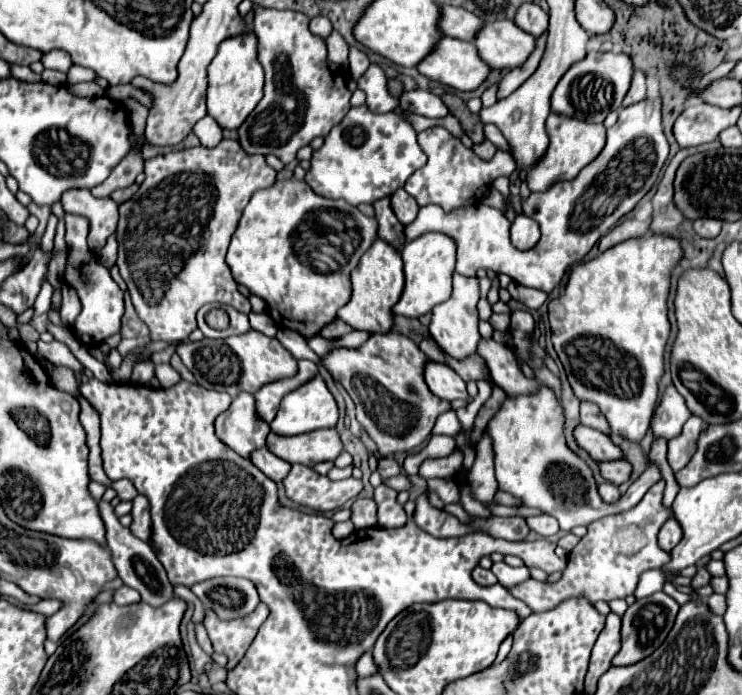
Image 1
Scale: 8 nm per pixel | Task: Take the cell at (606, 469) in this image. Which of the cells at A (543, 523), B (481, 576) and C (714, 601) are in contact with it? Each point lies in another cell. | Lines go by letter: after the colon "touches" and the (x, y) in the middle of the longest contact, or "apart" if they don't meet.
A: apart
B: apart
C: apart

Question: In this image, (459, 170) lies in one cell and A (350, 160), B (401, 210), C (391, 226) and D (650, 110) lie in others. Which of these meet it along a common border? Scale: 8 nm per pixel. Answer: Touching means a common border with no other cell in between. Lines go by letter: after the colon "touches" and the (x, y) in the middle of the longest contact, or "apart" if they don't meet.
A: touches (419, 167)
B: touches (411, 196)
C: apart
D: touches (451, 209)

